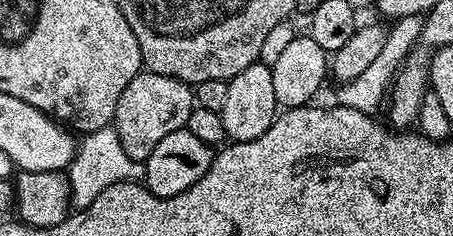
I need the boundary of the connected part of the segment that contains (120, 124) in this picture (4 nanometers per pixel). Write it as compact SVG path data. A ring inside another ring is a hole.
M147 72L134 76L134 80L130 80L130 84L126 84L126 92L122 92L122 97L118 99L118 108L114 119L114 129L118 132L118 140L122 140L122 148L126 148L126 156L133 158L137 164L147 162L150 152L154 152L154 148L166 136L170 136L170 132L178 132L187 127L193 105L194 90L187 82Z

